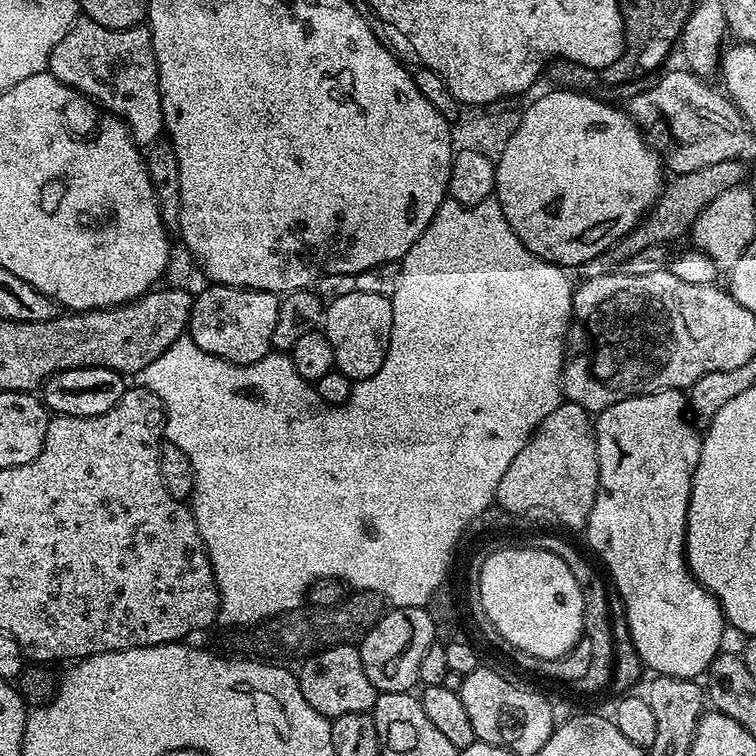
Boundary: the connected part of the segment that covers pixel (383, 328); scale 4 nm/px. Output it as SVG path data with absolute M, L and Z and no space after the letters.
M348 290L333 304L329 303L324 310L322 331L330 346L334 346L335 371L346 374L354 382L378 374L382 362L386 362L393 322L392 301L382 294Z

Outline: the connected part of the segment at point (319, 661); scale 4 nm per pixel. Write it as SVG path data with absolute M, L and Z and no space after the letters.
M339 644L333 648L322 648L307 657L298 668L298 679L302 695L318 714L335 718L342 714L371 713L378 695L374 682L366 678L366 666L362 666L360 650L356 644Z

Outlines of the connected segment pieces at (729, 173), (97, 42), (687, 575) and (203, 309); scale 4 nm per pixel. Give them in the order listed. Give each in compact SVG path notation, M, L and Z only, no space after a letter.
M737 158L718 162L714 166L702 166L702 170L673 175L663 185L660 196L655 204L648 209L647 216L635 228L631 228L618 242L606 246L606 250L602 250L602 254L598 254L586 261L585 264L579 265L578 272L581 272L581 277L584 280L589 280L599 276L611 276L623 265L626 258L638 254L646 246L651 244L668 246L671 245L671 240L678 239L683 232L684 235L691 233L698 214L702 214L702 210L706 210L706 206L710 206L710 202L714 202L714 198L718 198L718 194L731 188L741 187L745 183L744 162L743 159Z
M87 18L77 19L72 29L48 56L47 71L58 82L69 84L83 96L95 100L128 128L137 146L153 144L164 132L160 101L160 79L152 45L152 31L146 26L107 28Z
M667 388L661 392L651 392L641 396L631 396L622 402L614 402L606 411L599 413L594 420L594 431L596 434L596 449L598 450L598 466L600 467L600 489L594 502L594 510L590 510L588 527L588 544L600 555L599 563L608 567L608 572L612 575L611 583L622 594L622 602L626 602L626 618L630 622L630 638L638 650L641 662L649 673L657 676L673 676L683 680L696 680L707 673L708 667L712 665L715 656L719 656L722 651L720 643L724 640L724 628L726 621L724 611L720 609L720 604L714 596L704 589L692 577L692 572L688 568L688 558L684 550L684 539L688 533L688 503L692 493L692 479L694 470L698 466L700 457L700 445L702 443L701 433L696 433L697 425L690 419L690 409L683 391L675 388Z
M209 283L195 293L186 334L206 354L228 360L231 364L253 364L273 351L274 326L278 323L281 297L274 292L253 288L235 288Z

